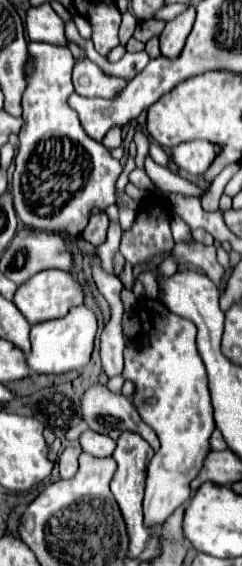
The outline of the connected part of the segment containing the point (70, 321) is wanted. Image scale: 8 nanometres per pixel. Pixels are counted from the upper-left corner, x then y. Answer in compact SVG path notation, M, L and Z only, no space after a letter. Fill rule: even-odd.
M74 306L70 308L68 316L46 320L32 326L30 332L32 350L26 356L26 364L32 372L40 372L40 374L62 374L70 370L80 370L90 360L96 332L98 332L98 324L94 312L88 310L86 306Z

